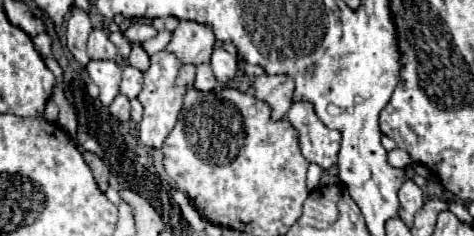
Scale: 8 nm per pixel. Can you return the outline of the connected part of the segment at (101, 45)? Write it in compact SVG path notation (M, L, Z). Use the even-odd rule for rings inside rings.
M92 29L88 37L88 55L90 59L116 59L116 47L108 39L104 29Z

